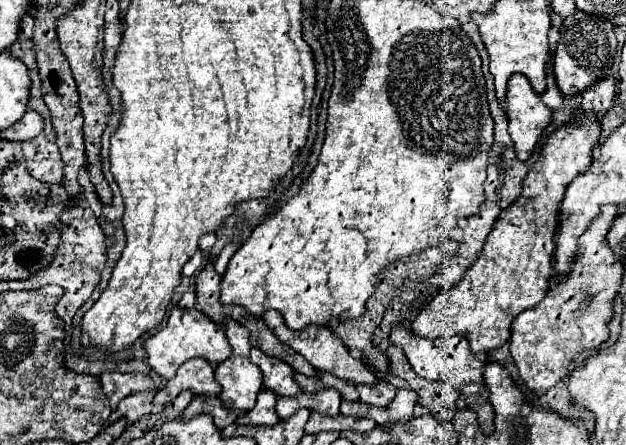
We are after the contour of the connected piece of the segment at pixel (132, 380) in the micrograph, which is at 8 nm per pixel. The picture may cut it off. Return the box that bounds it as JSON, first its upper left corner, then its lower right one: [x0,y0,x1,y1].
[100,372,154,410]

